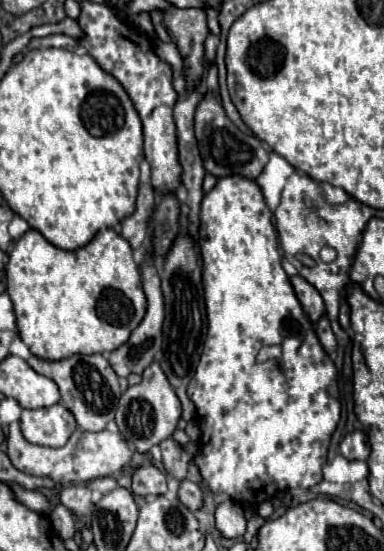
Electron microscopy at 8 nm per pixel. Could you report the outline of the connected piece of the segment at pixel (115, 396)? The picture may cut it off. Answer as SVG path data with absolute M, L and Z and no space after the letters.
M91 354L91 356L71 356L65 360L49 362L41 360L37 356L31 356L27 364L41 376L47 376L57 382L59 392L61 392L61 404L73 412L77 426L87 430L87 432L99 432L105 430L107 422L113 420L115 406L121 396L121 386L119 386L119 376L115 376L113 368L101 354Z

